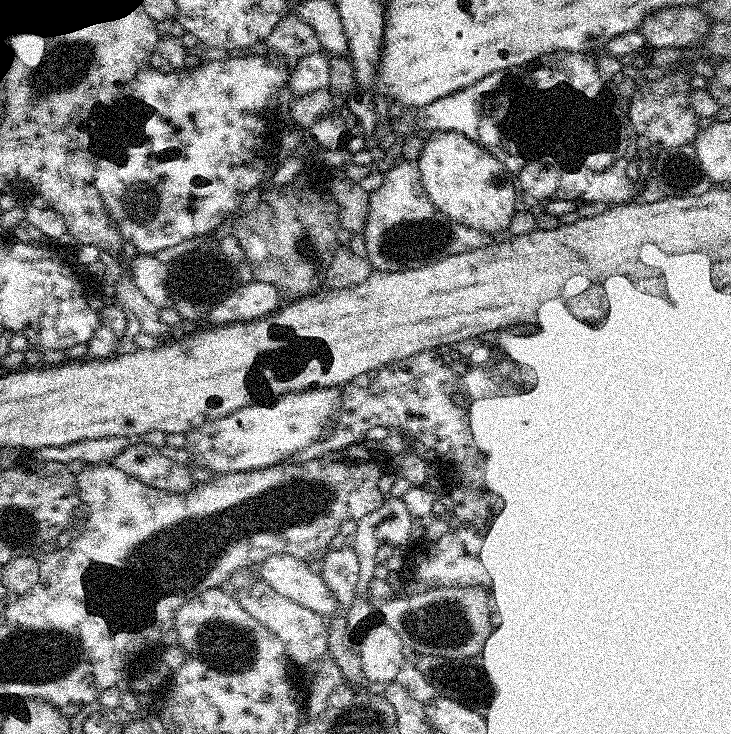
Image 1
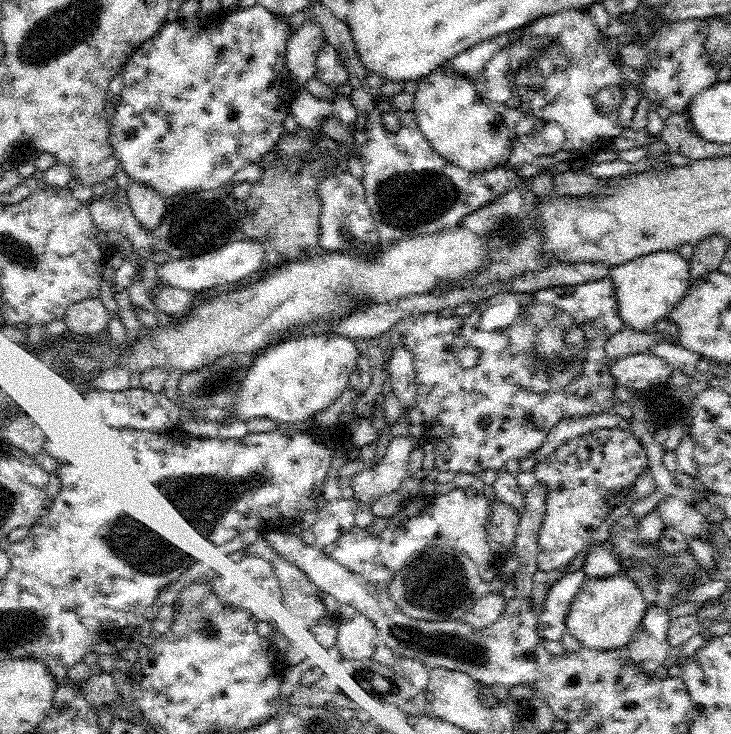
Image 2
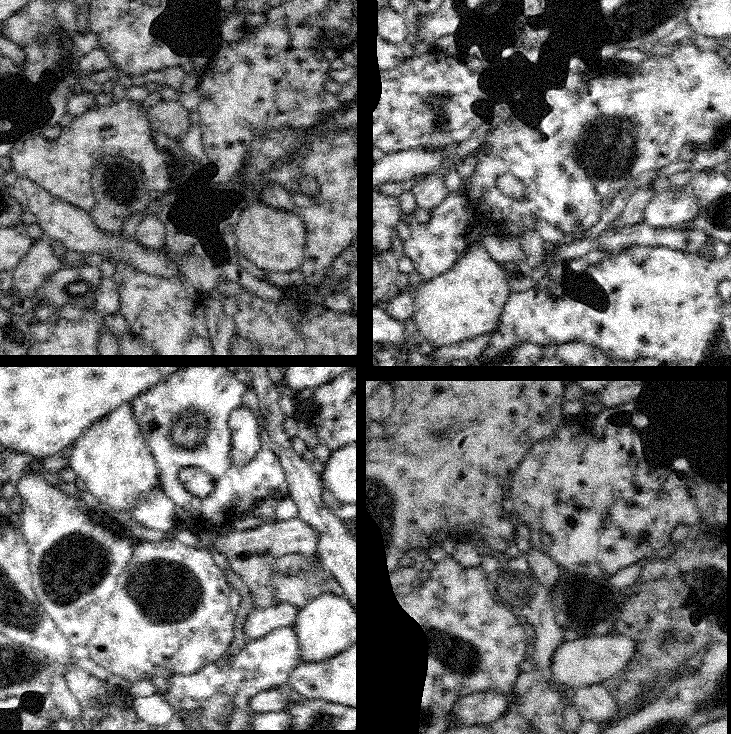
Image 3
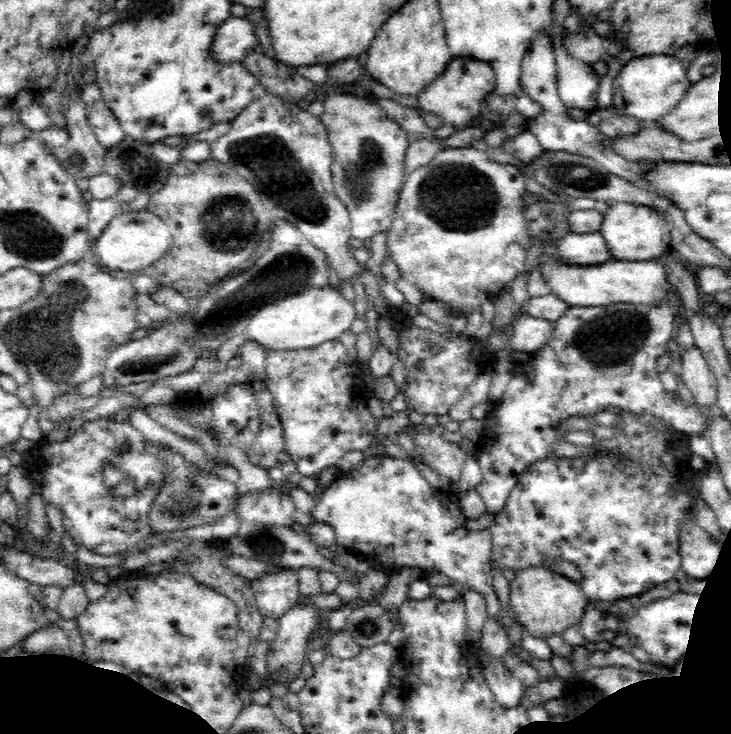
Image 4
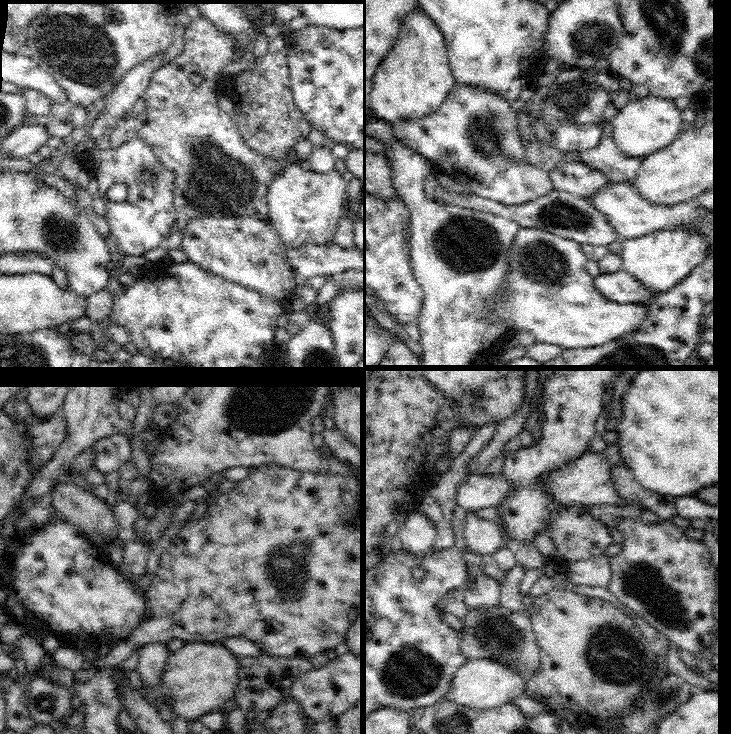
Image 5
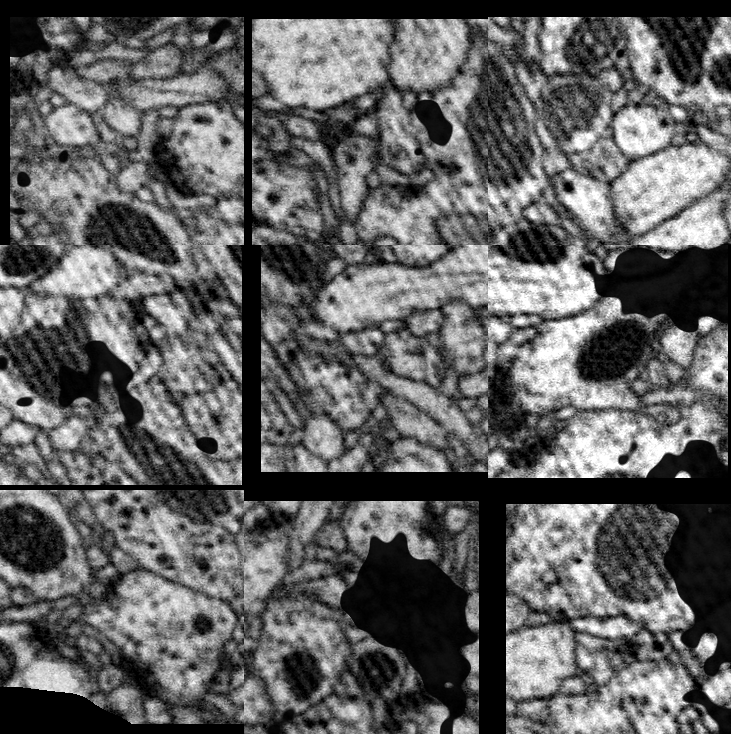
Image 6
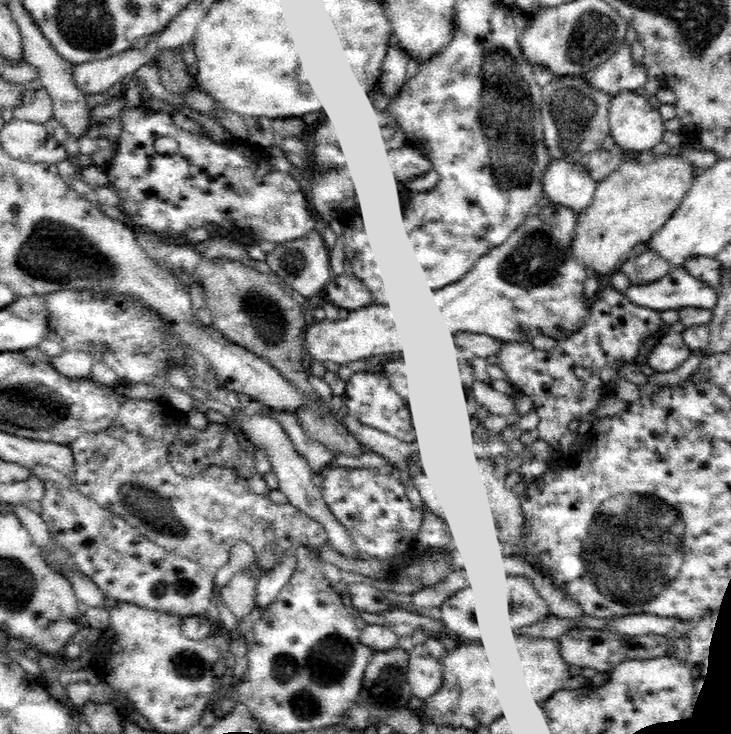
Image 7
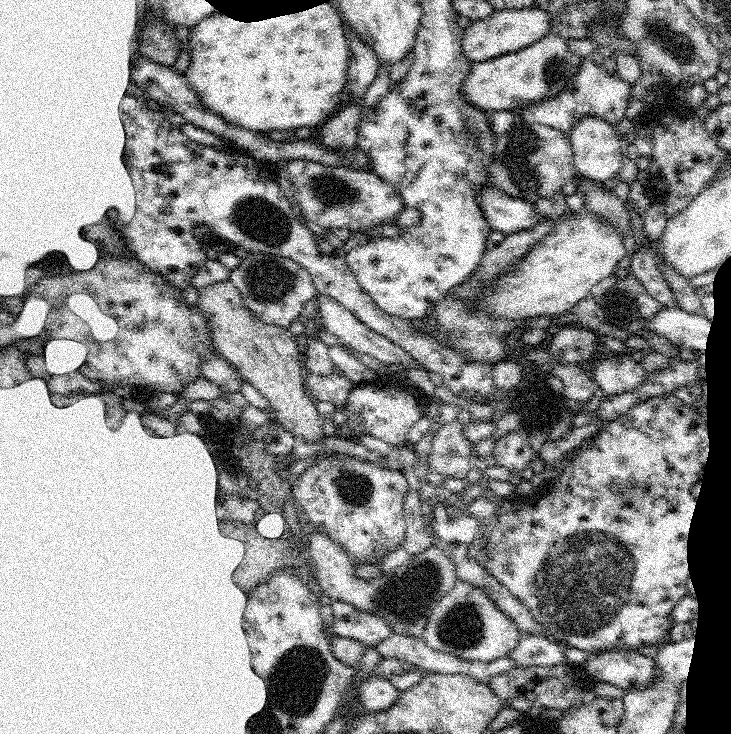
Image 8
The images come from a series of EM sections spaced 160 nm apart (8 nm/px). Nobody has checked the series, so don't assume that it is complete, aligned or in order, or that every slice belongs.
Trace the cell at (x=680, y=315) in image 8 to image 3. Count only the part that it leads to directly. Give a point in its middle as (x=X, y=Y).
(x=212, y=709)

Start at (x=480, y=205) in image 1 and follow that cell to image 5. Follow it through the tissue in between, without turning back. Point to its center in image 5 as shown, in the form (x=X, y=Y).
(x=414, y=78)

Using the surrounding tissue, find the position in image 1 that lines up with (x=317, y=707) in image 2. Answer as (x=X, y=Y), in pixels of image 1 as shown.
(x=338, y=732)

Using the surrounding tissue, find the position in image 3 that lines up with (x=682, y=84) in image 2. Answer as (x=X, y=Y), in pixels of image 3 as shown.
(x=340, y=441)

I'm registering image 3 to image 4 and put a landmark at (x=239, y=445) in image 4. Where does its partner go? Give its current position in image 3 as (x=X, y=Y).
(x=703, y=117)

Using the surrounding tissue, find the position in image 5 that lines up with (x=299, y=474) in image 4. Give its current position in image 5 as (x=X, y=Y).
(x=329, y=163)

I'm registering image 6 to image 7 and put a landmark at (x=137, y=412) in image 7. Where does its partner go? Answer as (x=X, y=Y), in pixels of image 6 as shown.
(x=164, y=374)

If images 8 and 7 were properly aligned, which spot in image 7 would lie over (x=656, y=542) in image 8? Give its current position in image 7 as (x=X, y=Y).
(x=700, y=503)

